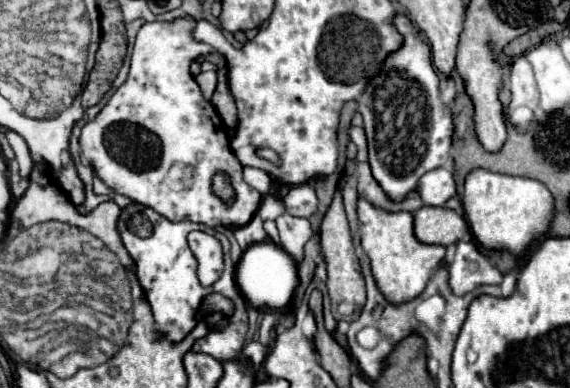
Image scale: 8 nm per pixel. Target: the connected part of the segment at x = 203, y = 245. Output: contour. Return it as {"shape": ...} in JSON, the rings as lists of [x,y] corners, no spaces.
{"shape":[[[199,237],[199,239],[189,239],[189,247],[197,257],[197,275],[201,285],[209,287],[213,285],[223,271],[223,253],[221,253],[221,243],[217,239],[209,237]]]}

